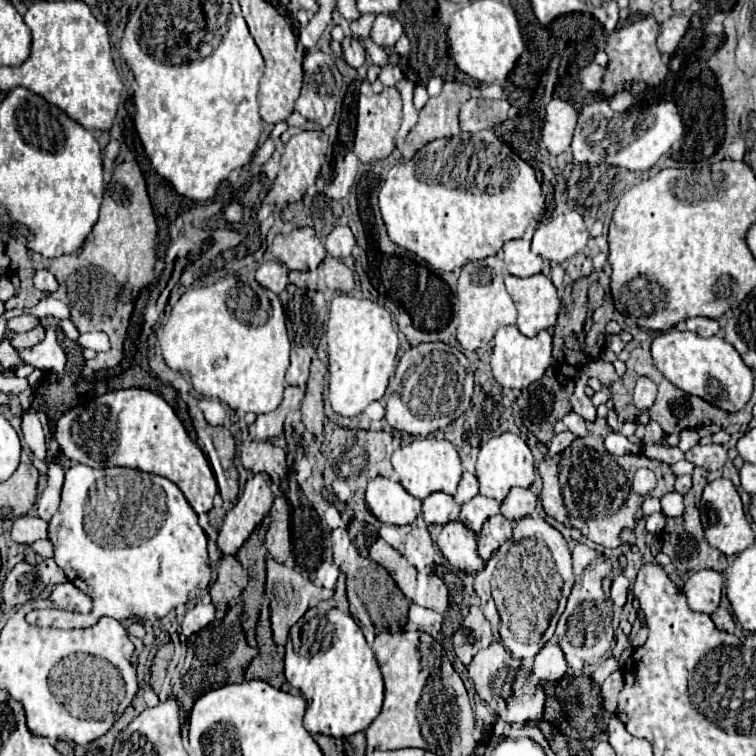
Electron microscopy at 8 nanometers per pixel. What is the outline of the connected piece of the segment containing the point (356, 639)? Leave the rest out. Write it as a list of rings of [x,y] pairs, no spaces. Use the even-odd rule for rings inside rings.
[[[309,608],[293,626],[285,654],[285,676],[307,700],[305,728],[311,734],[345,738],[363,732],[381,712],[383,676],[373,650],[351,614],[337,608],[325,614],[319,608]]]

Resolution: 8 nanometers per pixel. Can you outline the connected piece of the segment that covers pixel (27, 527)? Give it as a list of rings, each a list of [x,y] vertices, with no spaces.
[[[21,516],[11,528],[11,536],[17,544],[33,544],[35,540],[47,538],[47,522],[39,516]]]

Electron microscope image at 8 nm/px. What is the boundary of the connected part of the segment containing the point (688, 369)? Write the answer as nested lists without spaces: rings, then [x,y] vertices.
[[[669,330],[653,338],[651,354],[657,370],[687,394],[705,398],[709,404],[727,412],[741,410],[751,398],[753,372],[745,366],[737,350],[719,336],[703,338],[691,330]]]

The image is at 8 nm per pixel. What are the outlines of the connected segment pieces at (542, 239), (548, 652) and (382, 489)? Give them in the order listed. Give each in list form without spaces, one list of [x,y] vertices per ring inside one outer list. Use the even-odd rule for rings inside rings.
[[[569,212],[543,220],[535,230],[531,250],[541,254],[545,260],[561,264],[581,252],[587,246],[587,240],[589,232],[581,214]]]
[[[545,644],[539,654],[535,656],[533,674],[539,680],[555,682],[567,672],[567,662],[563,658],[563,650],[557,644]]]
[[[377,476],[375,480],[369,480],[369,484],[367,484],[367,506],[383,524],[395,524],[395,526],[411,524],[421,514],[421,500],[411,496],[399,482],[389,480],[385,476]]]

